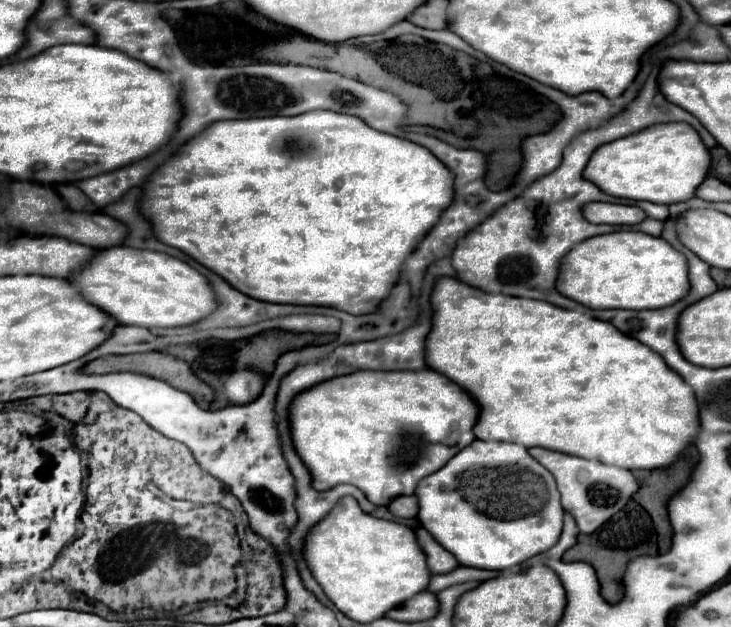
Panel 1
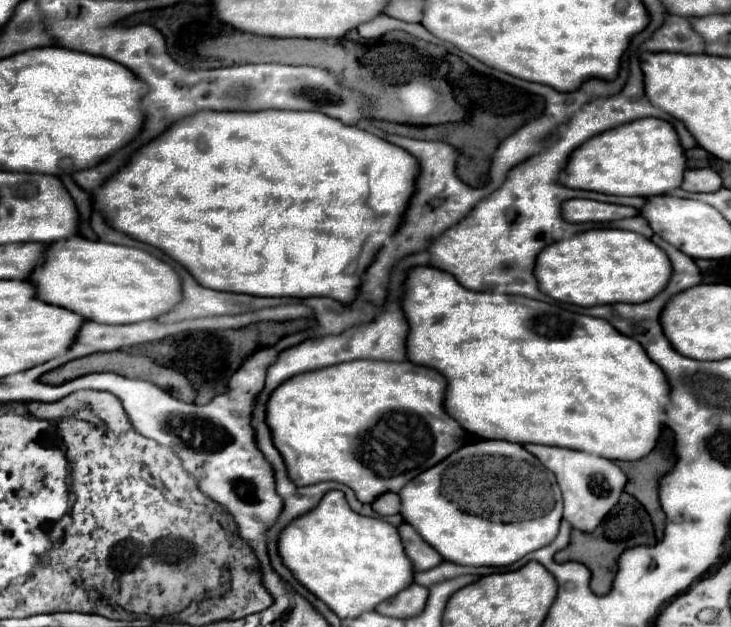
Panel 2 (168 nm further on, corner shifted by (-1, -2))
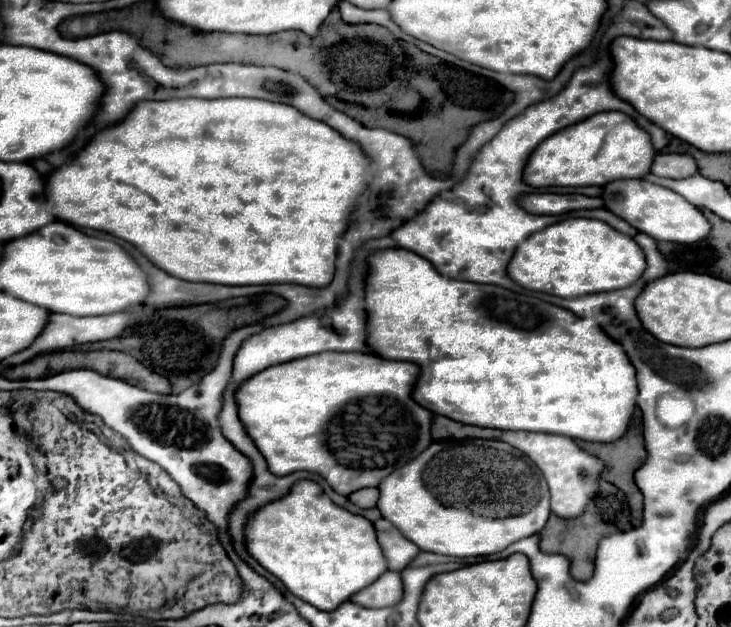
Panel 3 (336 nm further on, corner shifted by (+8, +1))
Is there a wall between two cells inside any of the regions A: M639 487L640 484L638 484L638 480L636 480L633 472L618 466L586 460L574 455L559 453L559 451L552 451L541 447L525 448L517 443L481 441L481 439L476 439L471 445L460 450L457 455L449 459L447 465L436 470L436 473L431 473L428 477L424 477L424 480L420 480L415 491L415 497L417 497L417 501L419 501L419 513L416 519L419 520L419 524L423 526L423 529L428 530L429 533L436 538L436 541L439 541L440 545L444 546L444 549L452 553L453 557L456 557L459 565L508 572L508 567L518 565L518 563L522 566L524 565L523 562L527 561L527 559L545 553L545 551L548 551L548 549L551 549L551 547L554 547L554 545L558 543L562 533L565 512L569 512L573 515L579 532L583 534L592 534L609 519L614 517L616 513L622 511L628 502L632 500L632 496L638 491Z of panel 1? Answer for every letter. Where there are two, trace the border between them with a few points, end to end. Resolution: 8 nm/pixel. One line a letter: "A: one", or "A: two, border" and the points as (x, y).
A: two, border (527, 448), (527, 451), (554, 478), (560, 496), (560, 504), (565, 511)

